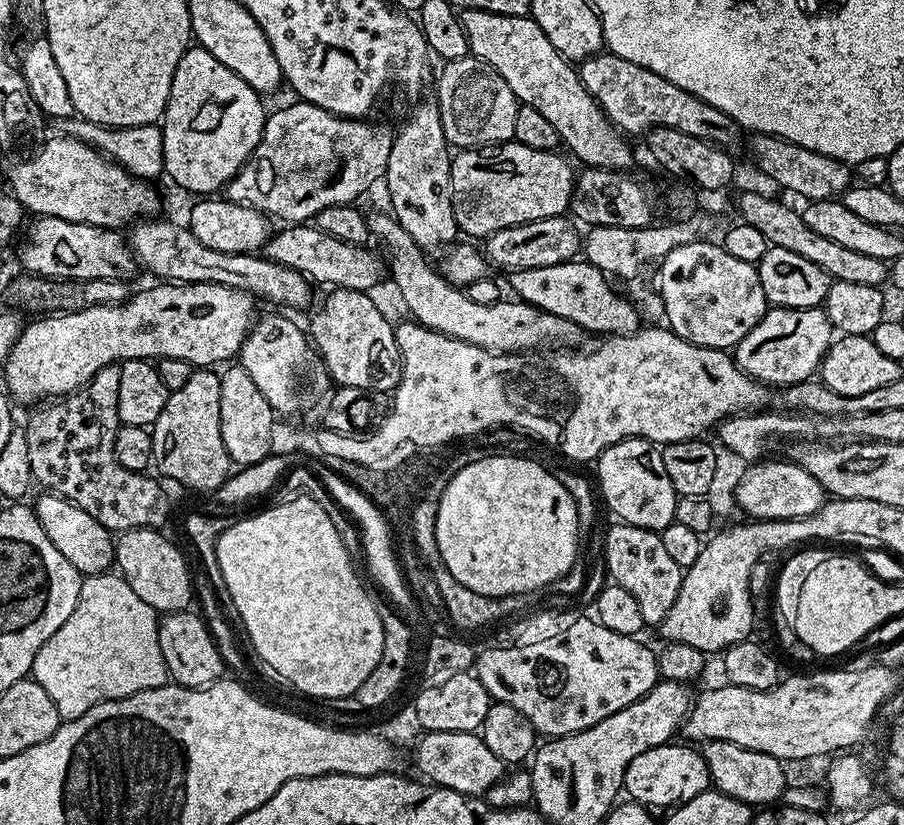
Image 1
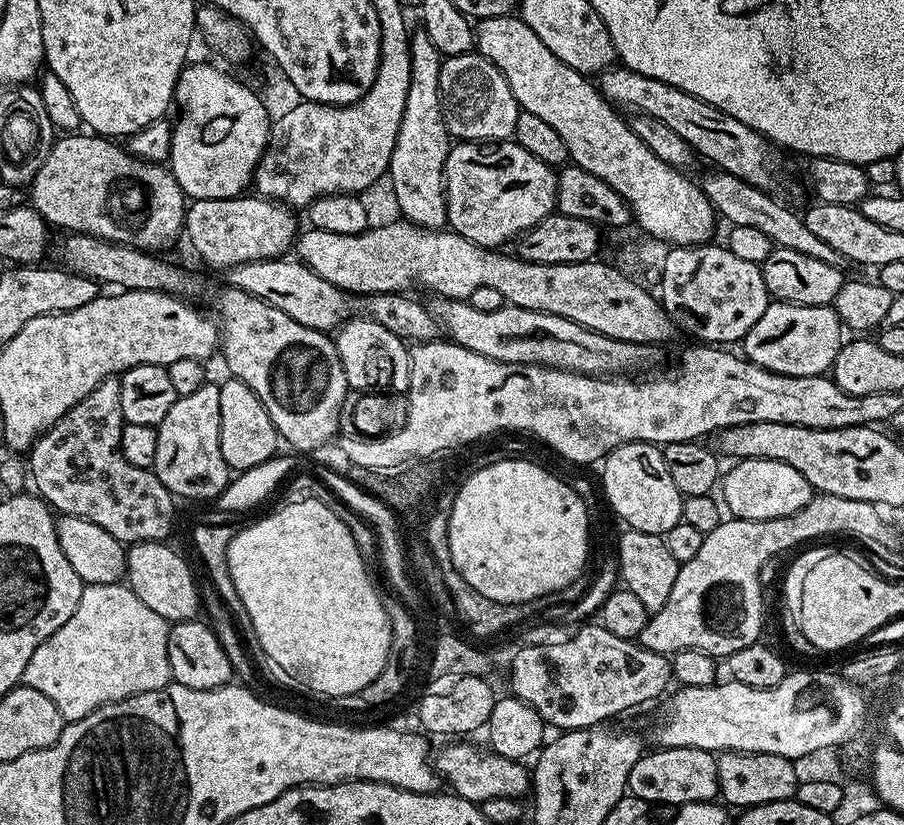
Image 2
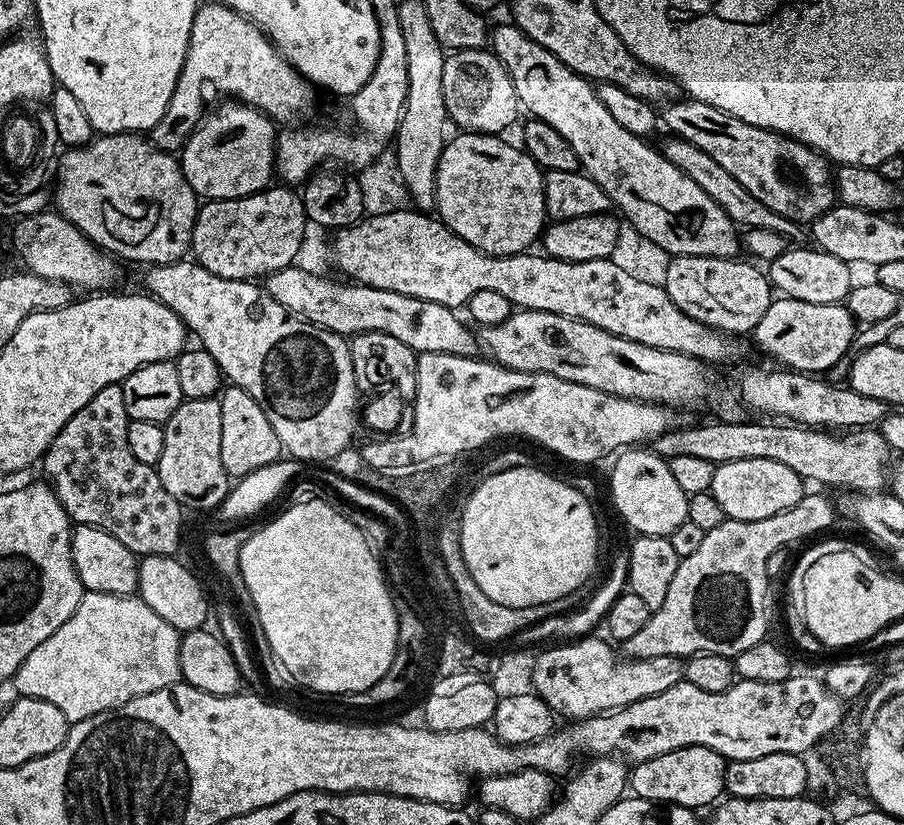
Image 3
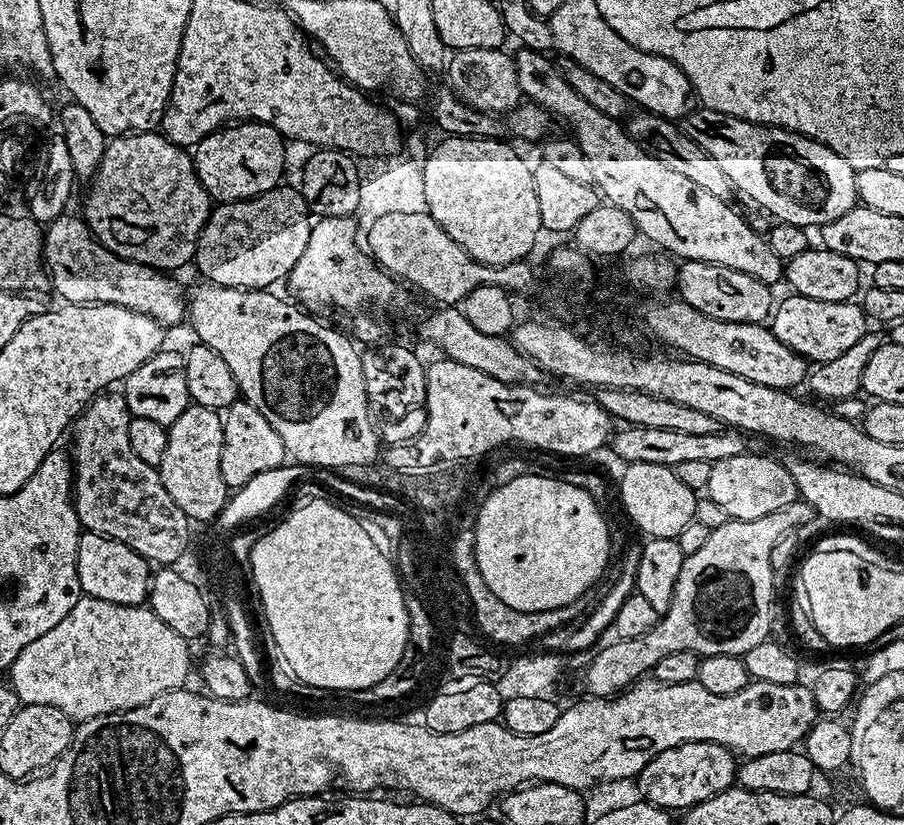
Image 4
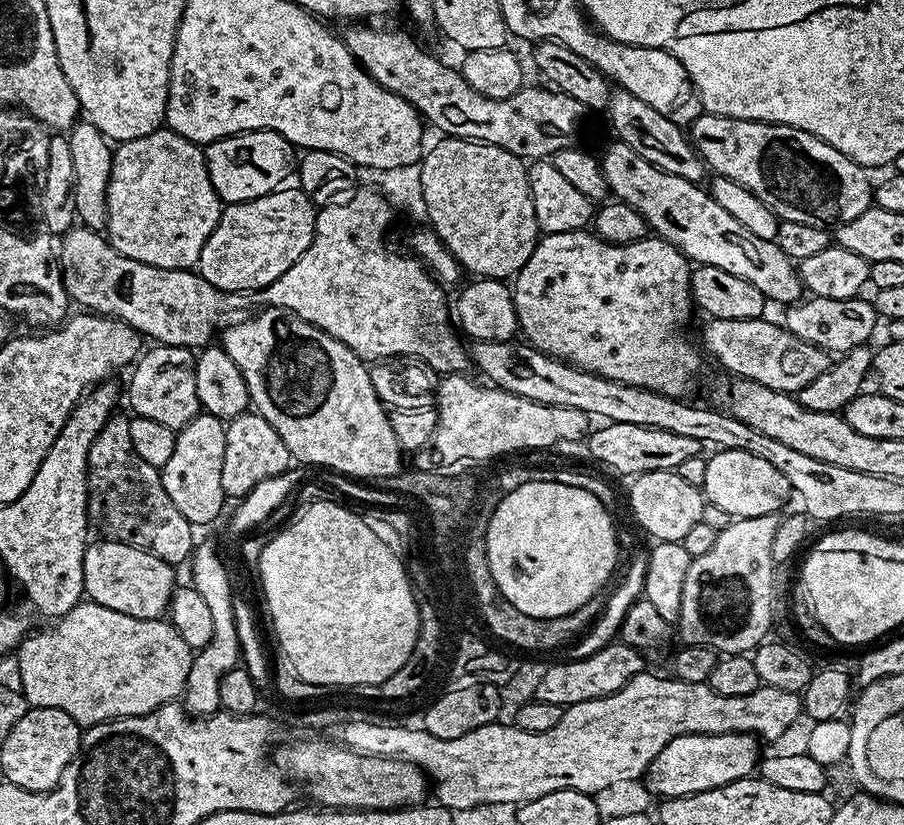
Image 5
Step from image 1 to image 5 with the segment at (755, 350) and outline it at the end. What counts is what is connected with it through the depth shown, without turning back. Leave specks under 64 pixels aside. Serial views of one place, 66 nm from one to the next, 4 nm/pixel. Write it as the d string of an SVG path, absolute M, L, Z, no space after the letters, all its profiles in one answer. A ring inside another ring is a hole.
M812 296L791 305L782 323L798 338L824 349L829 354L843 354L869 343L878 317L876 307L868 298L822 298Z

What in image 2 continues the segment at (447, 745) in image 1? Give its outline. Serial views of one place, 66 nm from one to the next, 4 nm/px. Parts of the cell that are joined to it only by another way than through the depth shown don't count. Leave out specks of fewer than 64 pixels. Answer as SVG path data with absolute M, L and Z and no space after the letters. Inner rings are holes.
M452 742L434 760L434 767L443 783L449 784L451 791L463 800L477 806L485 804L490 798L524 798L529 795L532 778L529 769L521 761L502 758L496 752L475 748L468 742Z

